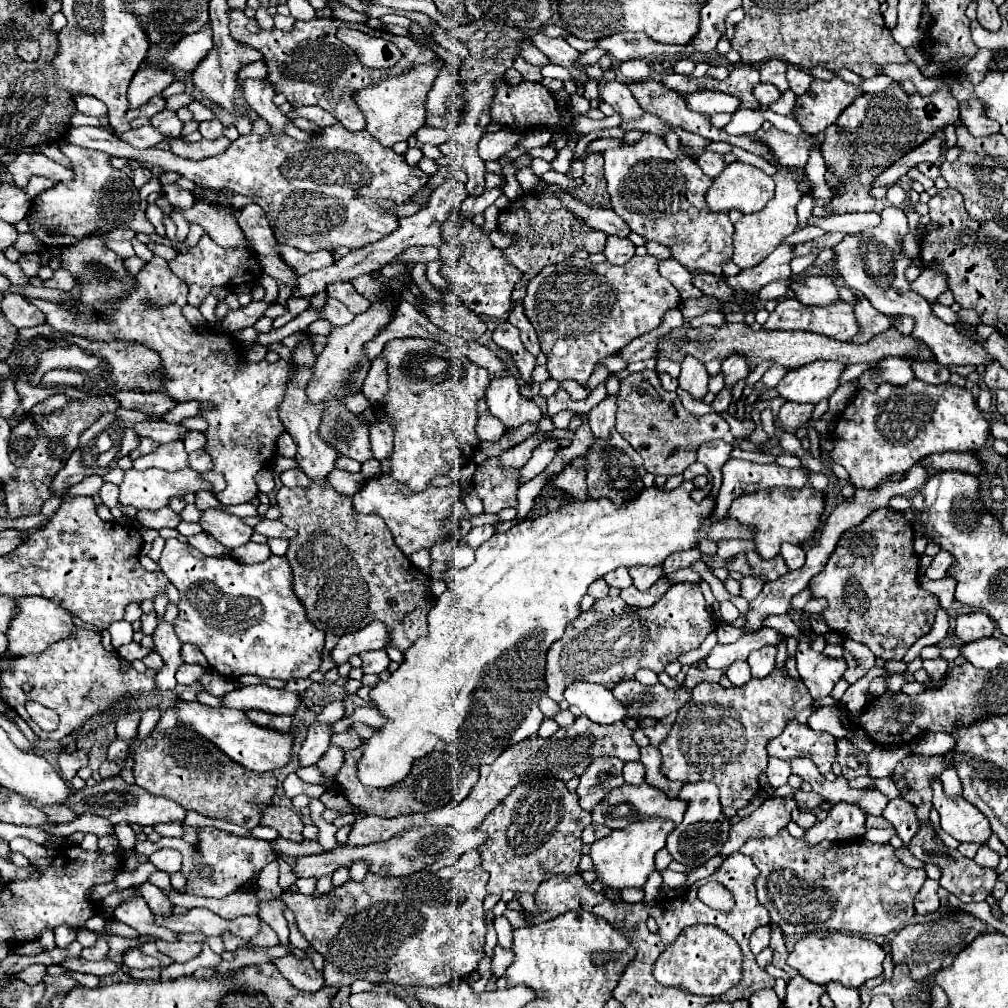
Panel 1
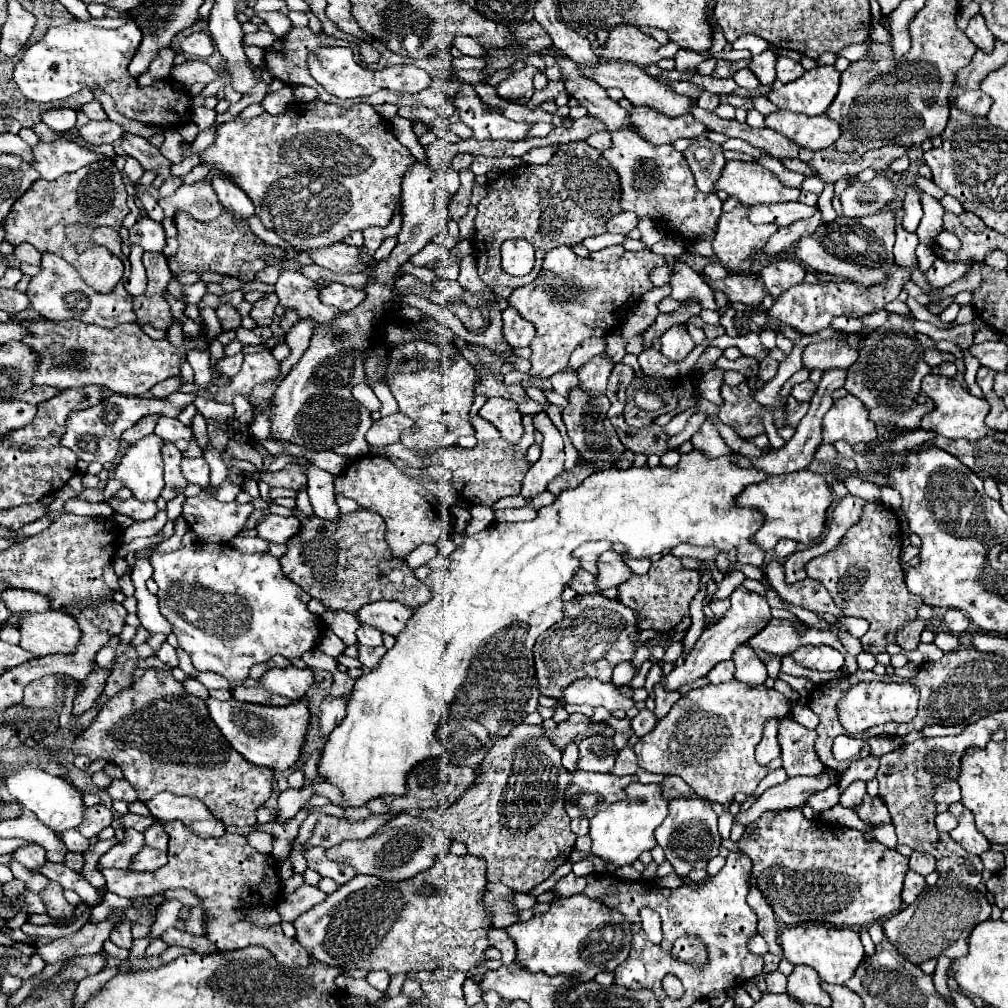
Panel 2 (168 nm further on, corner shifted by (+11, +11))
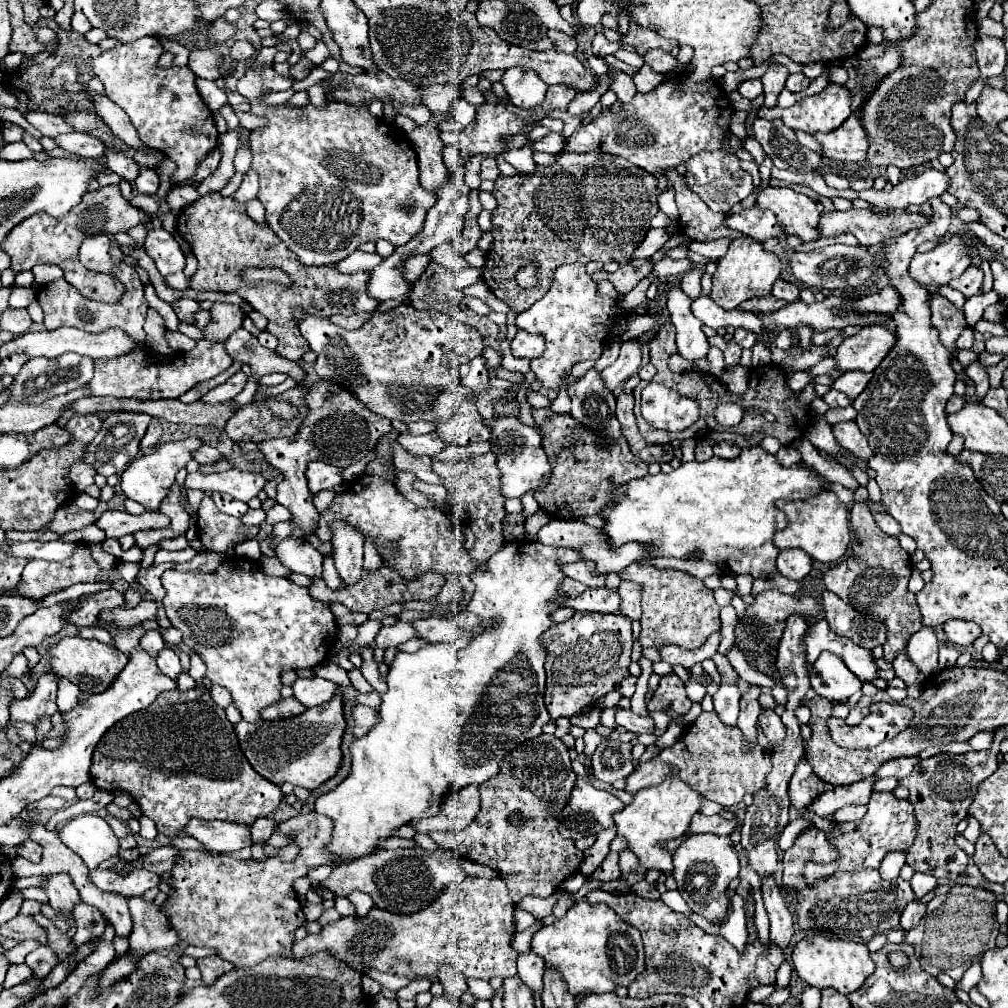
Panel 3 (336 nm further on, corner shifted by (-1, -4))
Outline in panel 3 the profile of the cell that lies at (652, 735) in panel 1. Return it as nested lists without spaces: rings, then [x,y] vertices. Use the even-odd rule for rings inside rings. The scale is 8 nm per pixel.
[[[669,673],[669,675],[661,677],[655,697],[653,697],[653,701],[649,701],[647,707],[649,707],[649,711],[661,711],[663,707],[669,707],[675,713],[685,715],[691,709],[691,701],[685,693],[683,681],[675,673]]]

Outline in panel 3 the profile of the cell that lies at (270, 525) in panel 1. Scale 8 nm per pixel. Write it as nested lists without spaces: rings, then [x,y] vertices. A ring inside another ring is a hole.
[[[285,539],[275,547],[275,553],[285,567],[293,573],[301,573],[307,577],[321,577],[323,571],[323,555],[311,547],[311,543],[301,543],[297,539]]]

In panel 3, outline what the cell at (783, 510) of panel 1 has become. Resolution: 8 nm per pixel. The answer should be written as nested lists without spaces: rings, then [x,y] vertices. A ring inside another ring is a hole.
[[[821,491],[821,495],[813,495],[807,501],[781,501],[777,503],[777,507],[783,509],[789,519],[789,525],[773,535],[773,543],[779,549],[801,547],[811,555],[811,559],[821,563],[833,563],[845,555],[851,541],[849,511],[833,491]]]

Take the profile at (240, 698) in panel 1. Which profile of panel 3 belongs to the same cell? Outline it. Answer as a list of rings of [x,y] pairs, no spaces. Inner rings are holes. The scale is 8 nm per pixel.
[[[311,677],[311,679],[297,679],[293,683],[293,691],[295,697],[305,705],[305,707],[317,707],[327,703],[335,691],[339,689],[339,685],[321,679],[321,677]]]

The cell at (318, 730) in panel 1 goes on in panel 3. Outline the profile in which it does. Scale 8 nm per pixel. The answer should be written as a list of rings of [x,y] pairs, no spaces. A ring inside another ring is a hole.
[[[363,705],[355,707],[353,717],[355,717],[355,737],[367,735],[379,723],[377,721],[379,719],[379,711],[371,709],[371,707],[363,707]]]

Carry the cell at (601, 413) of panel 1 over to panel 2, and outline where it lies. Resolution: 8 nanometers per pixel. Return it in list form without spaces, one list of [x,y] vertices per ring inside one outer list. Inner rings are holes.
[[[595,356],[589,364],[585,364],[583,368],[577,370],[577,376],[579,376],[579,382],[581,382],[581,390],[585,394],[593,394],[593,396],[605,394],[611,368],[613,368],[611,362],[603,360],[601,356]]]

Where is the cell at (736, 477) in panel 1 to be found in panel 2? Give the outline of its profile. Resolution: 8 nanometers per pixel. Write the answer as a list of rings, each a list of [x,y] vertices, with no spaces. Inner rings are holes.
[[[829,370],[829,372],[823,372],[823,378],[821,378],[821,384],[817,386],[817,392],[815,396],[811,398],[811,406],[809,406],[809,412],[803,416],[803,420],[799,422],[797,430],[795,430],[795,436],[785,442],[783,448],[779,450],[771,450],[763,456],[755,456],[755,458],[747,458],[743,454],[737,454],[737,464],[743,466],[743,468],[757,468],[765,474],[791,474],[791,472],[797,472],[797,470],[805,470],[811,460],[813,460],[813,454],[817,450],[817,446],[821,444],[821,420],[825,416],[825,412],[831,408],[833,400],[831,400],[831,392],[841,388],[845,382],[845,370]]]

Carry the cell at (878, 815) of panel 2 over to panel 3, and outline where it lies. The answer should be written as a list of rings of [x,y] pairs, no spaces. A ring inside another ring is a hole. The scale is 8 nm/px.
[[[873,793],[869,801],[869,811],[863,819],[851,821],[851,823],[835,823],[835,829],[827,831],[827,839],[831,847],[837,851],[837,857],[829,865],[819,865],[809,861],[803,869],[803,879],[809,885],[815,885],[815,881],[835,875],[841,871],[861,871],[867,867],[877,869],[883,861],[883,857],[891,851],[907,853],[907,849],[913,845],[917,835],[917,819],[913,815],[913,805],[909,799],[897,799],[893,793]]]

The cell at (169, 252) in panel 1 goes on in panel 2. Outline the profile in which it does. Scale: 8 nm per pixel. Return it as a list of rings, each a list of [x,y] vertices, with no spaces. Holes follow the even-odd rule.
[[[145,216],[129,228],[129,240],[147,252],[161,252],[165,248],[165,230],[159,222]]]

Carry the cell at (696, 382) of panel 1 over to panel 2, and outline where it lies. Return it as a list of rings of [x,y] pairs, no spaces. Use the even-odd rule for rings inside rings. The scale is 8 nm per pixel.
[[[677,324],[677,326],[671,326],[663,336],[661,336],[661,352],[673,360],[673,362],[681,362],[685,360],[691,350],[695,348],[691,336],[687,334],[687,326],[685,324]]]

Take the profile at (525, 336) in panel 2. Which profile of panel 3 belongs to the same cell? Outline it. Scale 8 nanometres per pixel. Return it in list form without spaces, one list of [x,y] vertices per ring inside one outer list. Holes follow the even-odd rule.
[[[517,331],[515,339],[511,341],[511,351],[515,357],[525,357],[525,359],[535,359],[543,353],[545,349],[545,339],[543,335],[531,335],[527,331]]]

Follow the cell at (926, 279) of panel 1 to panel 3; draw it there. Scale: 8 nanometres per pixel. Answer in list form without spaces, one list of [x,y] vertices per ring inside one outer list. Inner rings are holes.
[[[969,265],[969,269],[967,269],[961,277],[953,279],[953,283],[949,283],[949,285],[951,285],[953,289],[959,289],[959,291],[969,299],[969,297],[981,293],[981,281],[983,281],[983,271],[981,271],[981,267]]]

